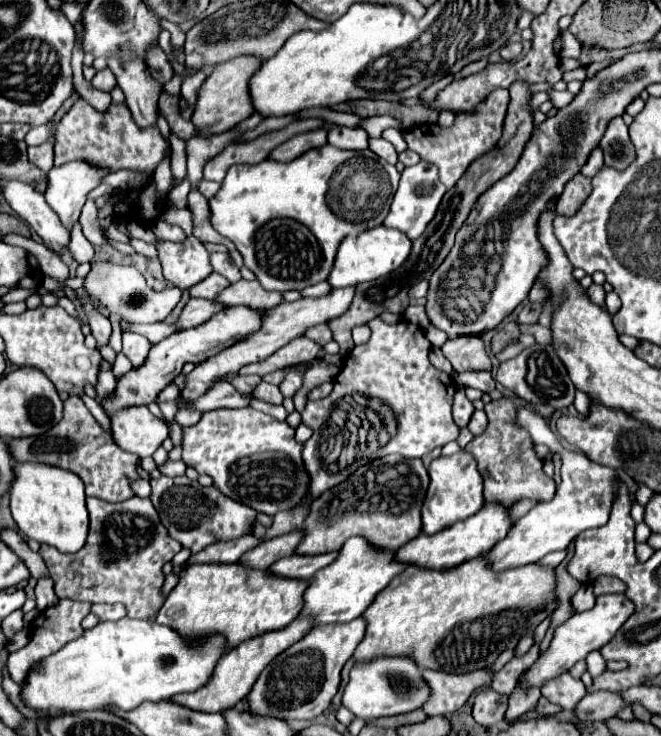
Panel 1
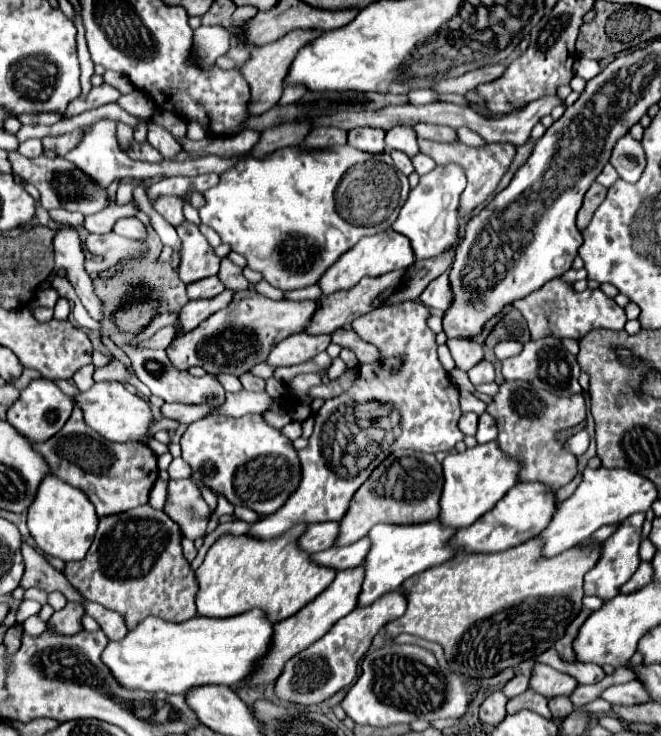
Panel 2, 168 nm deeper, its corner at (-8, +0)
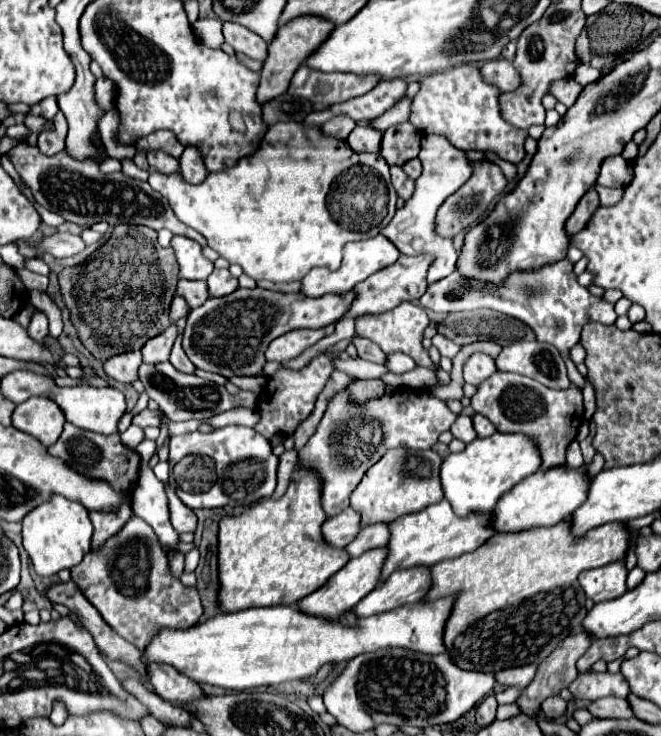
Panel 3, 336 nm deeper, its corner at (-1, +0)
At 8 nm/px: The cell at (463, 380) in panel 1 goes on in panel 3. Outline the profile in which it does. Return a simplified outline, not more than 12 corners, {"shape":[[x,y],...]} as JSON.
{"shape":[[473,353],[463,365],[463,379],[481,385],[495,373],[495,361]]}

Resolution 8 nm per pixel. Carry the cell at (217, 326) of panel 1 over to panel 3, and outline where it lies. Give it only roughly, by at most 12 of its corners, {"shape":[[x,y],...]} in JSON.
{"shape":[[241,287],[189,313],[197,369],[259,375],[293,329],[337,323],[353,291]]}

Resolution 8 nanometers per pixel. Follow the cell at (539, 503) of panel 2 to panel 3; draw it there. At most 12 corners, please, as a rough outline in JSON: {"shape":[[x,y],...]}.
{"shape":[[583,467],[537,471],[509,489],[491,527],[557,525],[585,501]]}

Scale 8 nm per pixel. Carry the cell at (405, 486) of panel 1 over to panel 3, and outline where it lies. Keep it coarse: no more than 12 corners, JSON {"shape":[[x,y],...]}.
{"shape":[[389,449],[351,493],[361,527],[443,499],[435,451]]}

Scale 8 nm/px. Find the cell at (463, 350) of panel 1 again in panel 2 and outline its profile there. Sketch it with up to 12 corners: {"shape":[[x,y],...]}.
{"shape":[[470,339],[446,341],[456,367],[472,369],[484,357]]}

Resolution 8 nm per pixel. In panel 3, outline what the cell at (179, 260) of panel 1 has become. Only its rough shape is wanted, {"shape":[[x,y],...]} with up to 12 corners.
{"shape":[[173,237],[179,279],[207,279],[213,263],[201,245],[187,237]]}

